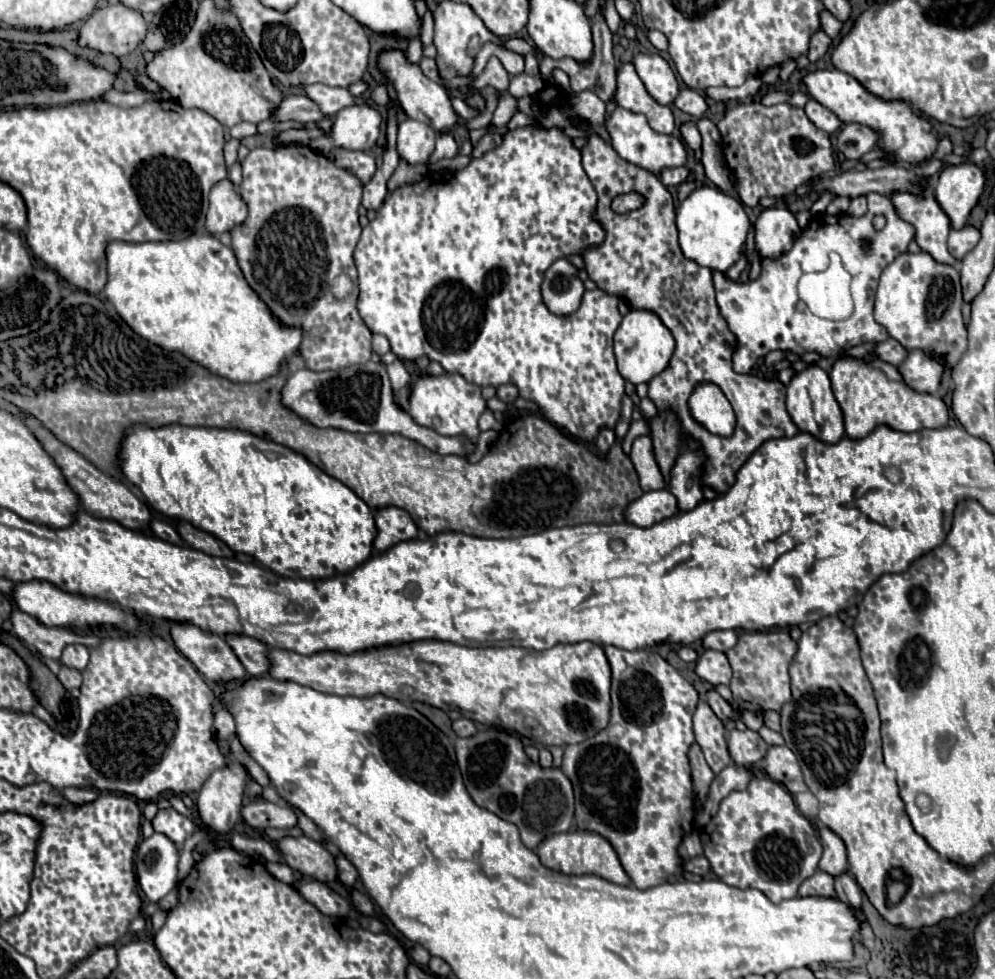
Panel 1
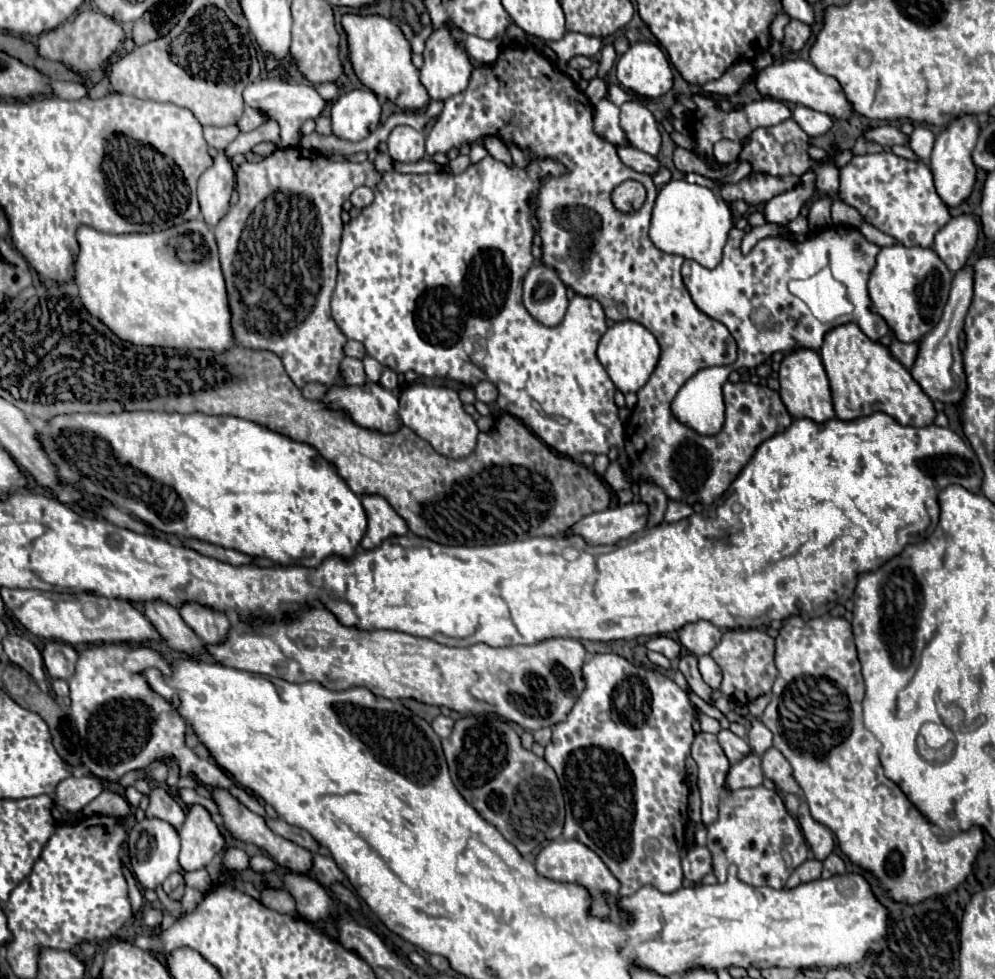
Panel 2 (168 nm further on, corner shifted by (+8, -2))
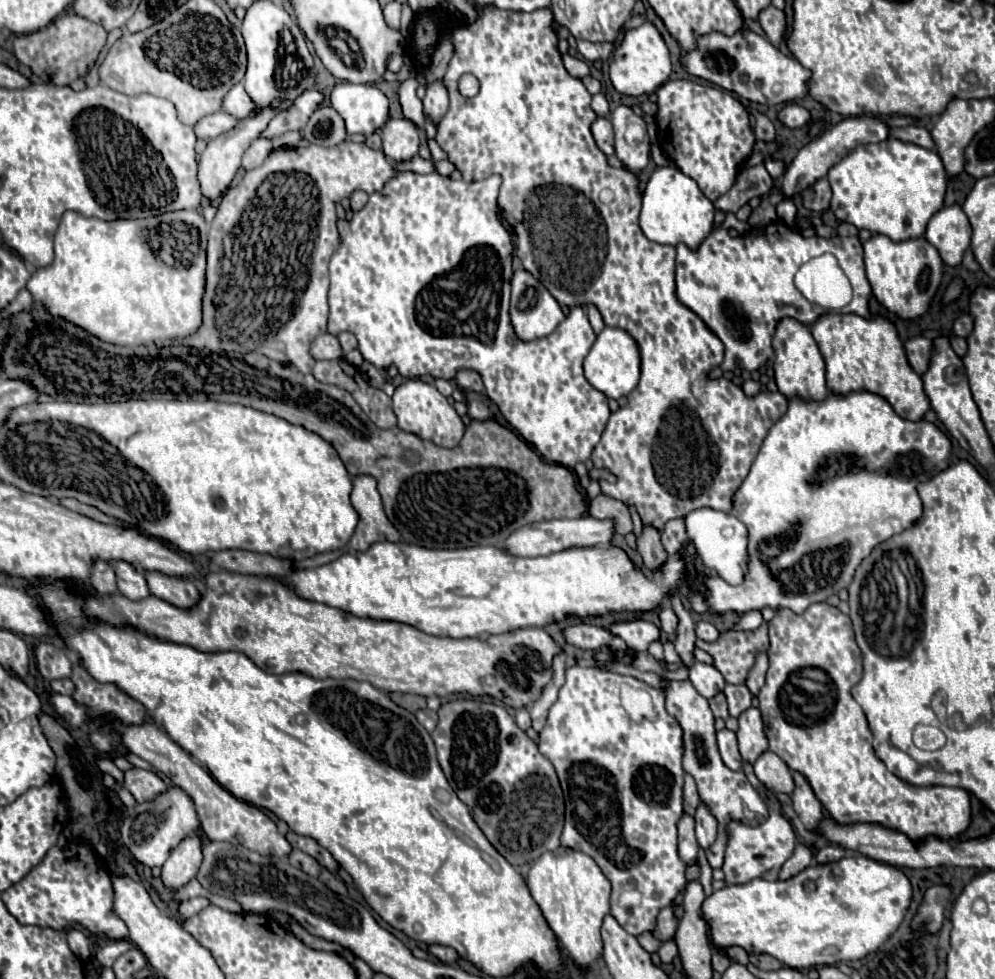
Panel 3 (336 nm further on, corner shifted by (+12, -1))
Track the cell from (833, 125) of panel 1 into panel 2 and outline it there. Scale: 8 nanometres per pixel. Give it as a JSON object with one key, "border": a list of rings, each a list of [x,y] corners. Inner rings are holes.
{"border":[[[796,106],[796,110],[792,112],[792,118],[808,136],[820,136],[820,134],[828,132],[832,126],[832,118],[828,114],[816,112],[806,106]]]}

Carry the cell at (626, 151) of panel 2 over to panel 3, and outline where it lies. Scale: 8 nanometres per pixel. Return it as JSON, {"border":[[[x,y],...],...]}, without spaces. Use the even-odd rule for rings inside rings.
{"border":[[[598,117],[592,125],[592,135],[596,139],[596,145],[606,155],[614,155],[614,133],[612,133],[612,123],[608,119]]]}

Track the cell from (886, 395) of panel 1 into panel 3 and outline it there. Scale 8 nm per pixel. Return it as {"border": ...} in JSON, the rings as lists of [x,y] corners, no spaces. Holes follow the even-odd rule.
{"border":[[[826,313],[810,327],[820,353],[826,361],[826,385],[836,395],[848,395],[852,391],[870,391],[884,397],[896,415],[908,421],[920,421],[930,409],[930,399],[922,387],[920,375],[908,365],[902,341],[896,327],[882,319],[862,319],[854,313],[836,315]]]}

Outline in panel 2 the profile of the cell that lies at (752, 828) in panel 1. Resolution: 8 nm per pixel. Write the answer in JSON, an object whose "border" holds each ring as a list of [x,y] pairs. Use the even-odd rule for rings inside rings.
{"border":[[[762,784],[722,796],[720,818],[708,826],[708,850],[712,852],[718,882],[726,882],[728,868],[736,866],[736,876],[742,882],[770,888],[784,888],[794,866],[808,858],[808,844],[798,822],[788,814],[778,792]]]}

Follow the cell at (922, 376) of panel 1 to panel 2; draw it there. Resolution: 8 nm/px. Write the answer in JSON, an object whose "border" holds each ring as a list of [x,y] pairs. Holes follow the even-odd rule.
{"border":[[[962,268],[960,272],[956,272],[952,290],[950,290],[950,298],[944,306],[944,314],[942,314],[938,326],[932,332],[928,332],[924,336],[924,340],[920,342],[918,358],[910,370],[912,378],[922,386],[922,390],[932,400],[940,400],[944,404],[954,404],[954,406],[960,406],[960,402],[964,400],[964,394],[966,394],[966,374],[964,374],[964,366],[962,366],[962,352],[958,348],[958,334],[964,326],[966,310],[972,302],[972,284],[974,284],[972,268]]]}

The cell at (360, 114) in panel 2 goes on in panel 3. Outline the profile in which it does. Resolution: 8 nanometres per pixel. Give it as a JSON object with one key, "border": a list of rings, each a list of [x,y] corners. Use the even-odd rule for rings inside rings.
{"border":[[[338,83],[330,95],[332,107],[346,123],[346,133],[372,135],[388,119],[388,99],[376,85]]]}

